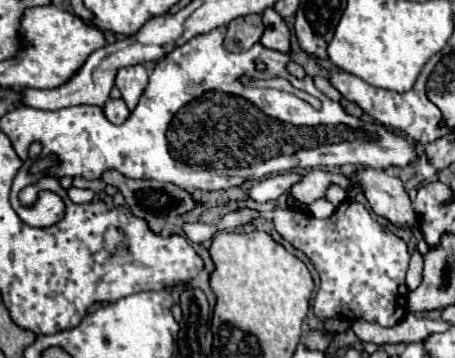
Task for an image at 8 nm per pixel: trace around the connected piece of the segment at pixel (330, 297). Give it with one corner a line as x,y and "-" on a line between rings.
345,199
327,219
315,219
305,209
291,207
275,207
265,217
273,221
285,241
309,257
319,273
321,285
313,301
313,311
319,319
343,317
353,321
359,317
393,327
407,315
407,245
381,227
361,203

